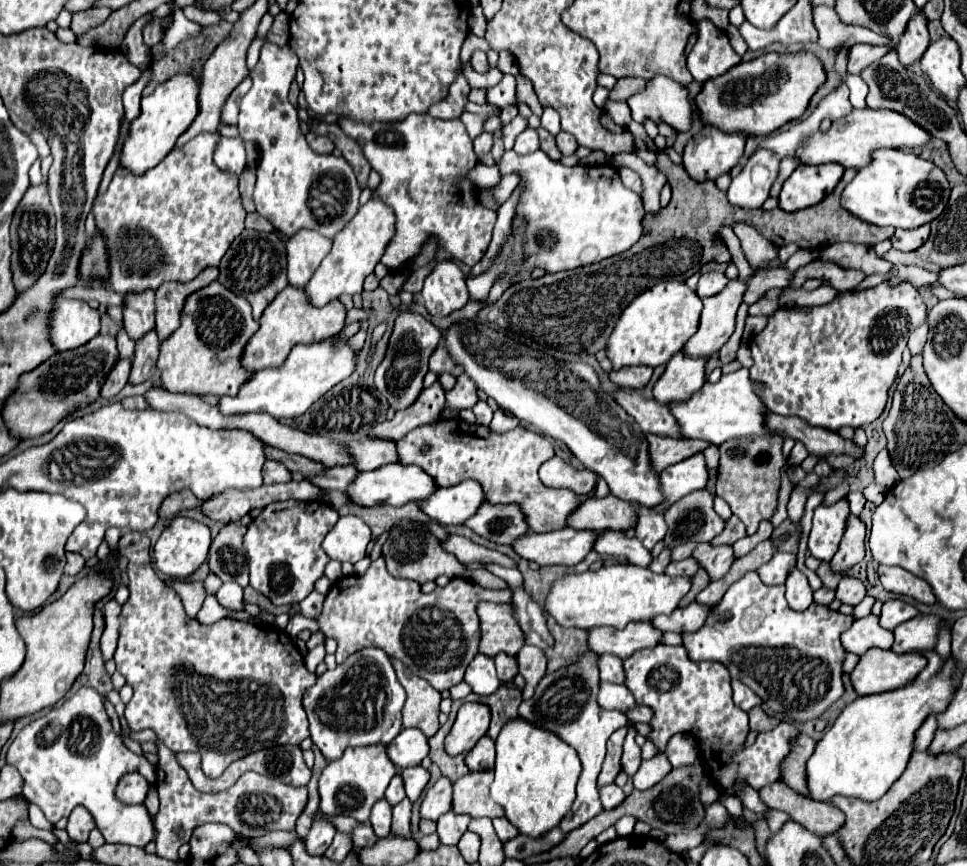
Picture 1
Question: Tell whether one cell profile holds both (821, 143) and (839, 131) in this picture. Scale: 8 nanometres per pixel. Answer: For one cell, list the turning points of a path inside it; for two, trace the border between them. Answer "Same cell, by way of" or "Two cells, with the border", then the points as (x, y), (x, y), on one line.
Same cell, by way of (831, 139)

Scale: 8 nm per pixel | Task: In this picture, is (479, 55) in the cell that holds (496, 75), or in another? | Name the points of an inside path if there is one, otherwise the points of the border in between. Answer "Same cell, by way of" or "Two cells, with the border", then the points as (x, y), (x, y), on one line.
Two cells, with the border (471, 59), (472, 66), (474, 67), (474, 70), (476, 70), (476, 72), (487, 74), (491, 68)

